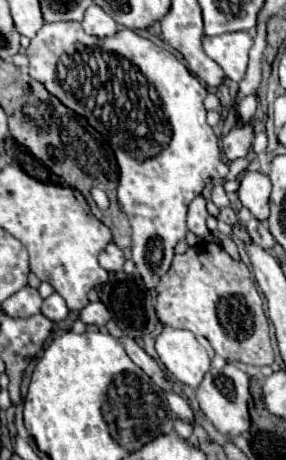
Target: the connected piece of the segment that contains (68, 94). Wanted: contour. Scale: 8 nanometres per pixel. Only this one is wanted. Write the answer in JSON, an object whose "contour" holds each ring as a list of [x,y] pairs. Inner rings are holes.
{"contour":[[[51,22],[31,40],[27,58],[29,76],[41,82],[49,94],[59,98],[67,108],[87,118],[111,146],[119,166],[117,200],[133,228],[133,262],[141,282],[145,282],[145,290],[153,292],[159,278],[171,266],[175,244],[187,234],[185,216],[189,202],[199,196],[209,182],[217,178],[223,180],[229,172],[229,166],[221,158],[219,138],[205,120],[205,86],[177,60],[177,56],[129,28],[121,28],[111,38],[95,38],[89,36],[79,22]],[[63,54],[69,54],[69,88],[61,88],[57,74],[57,62]]]}

